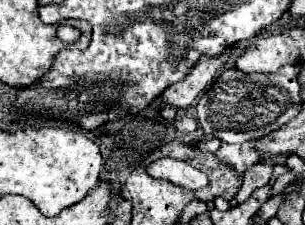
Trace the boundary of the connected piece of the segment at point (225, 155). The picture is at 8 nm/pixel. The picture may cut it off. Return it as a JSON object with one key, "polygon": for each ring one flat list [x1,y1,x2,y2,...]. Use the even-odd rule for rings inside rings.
{"polygon":[[250,142,246,144,222,144,214,156,218,160,222,160,226,166,234,168,238,176,244,176,244,172,248,168,252,168,256,162,260,162,258,152,254,152,254,148,250,148]]}

